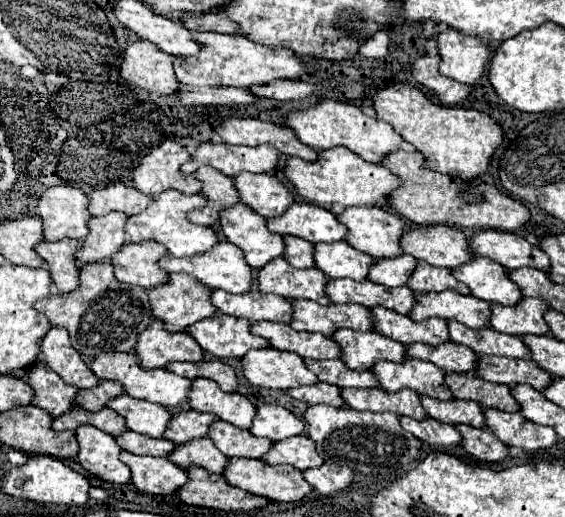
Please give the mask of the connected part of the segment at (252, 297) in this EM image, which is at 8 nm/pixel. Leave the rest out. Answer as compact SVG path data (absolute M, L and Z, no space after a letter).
M213 289L211 291L211 303L217 307L219 313L233 315L233 317L243 317L249 321L285 321L289 319L263 319L263 317L289 317L293 309L289 309L289 301L277 295L265 295L255 289L233 295L225 293L223 289Z

